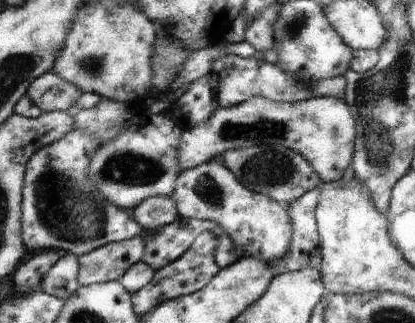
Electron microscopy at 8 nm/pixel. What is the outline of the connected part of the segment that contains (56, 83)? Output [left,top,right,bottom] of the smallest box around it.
[26,70,81,112]

